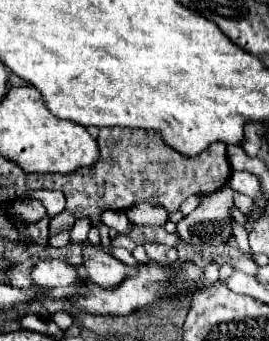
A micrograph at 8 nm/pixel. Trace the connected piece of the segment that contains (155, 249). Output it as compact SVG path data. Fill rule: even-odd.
M143 243L147 257L155 263L161 265L171 265L177 261L177 249L169 247L169 245L161 245L161 243Z

